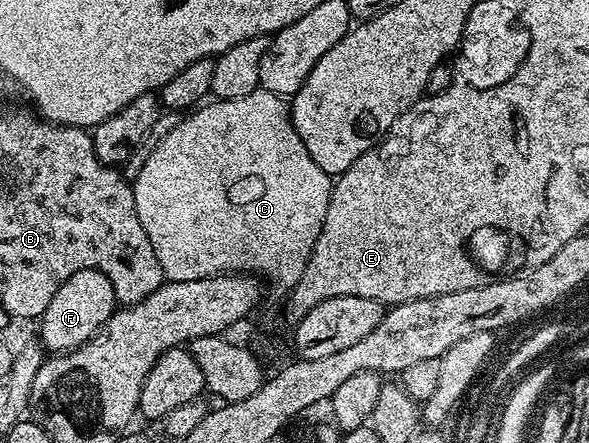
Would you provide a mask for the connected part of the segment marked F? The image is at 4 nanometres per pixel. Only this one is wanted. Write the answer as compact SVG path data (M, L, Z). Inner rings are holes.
M85 268L72 274L72 278L68 278L60 290L56 290L52 302L48 302L48 310L40 318L40 339L51 353L72 352L89 342L106 325L115 310L114 283L100 270Z

